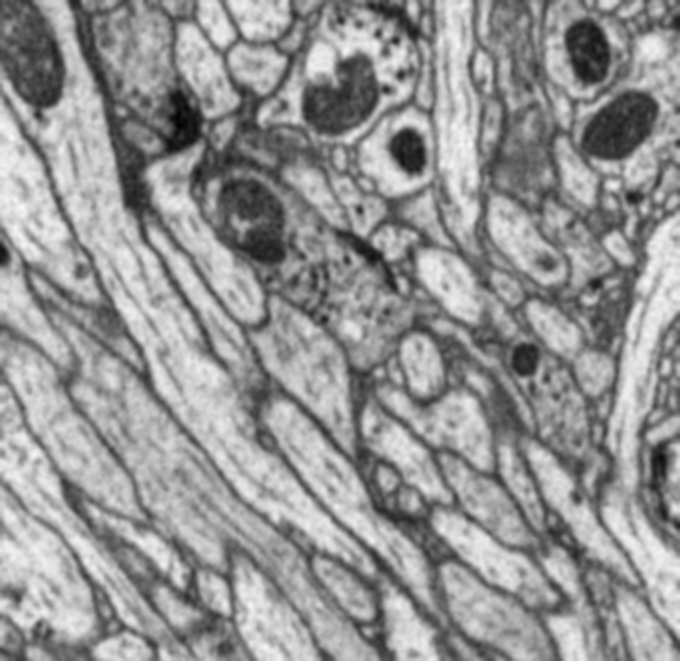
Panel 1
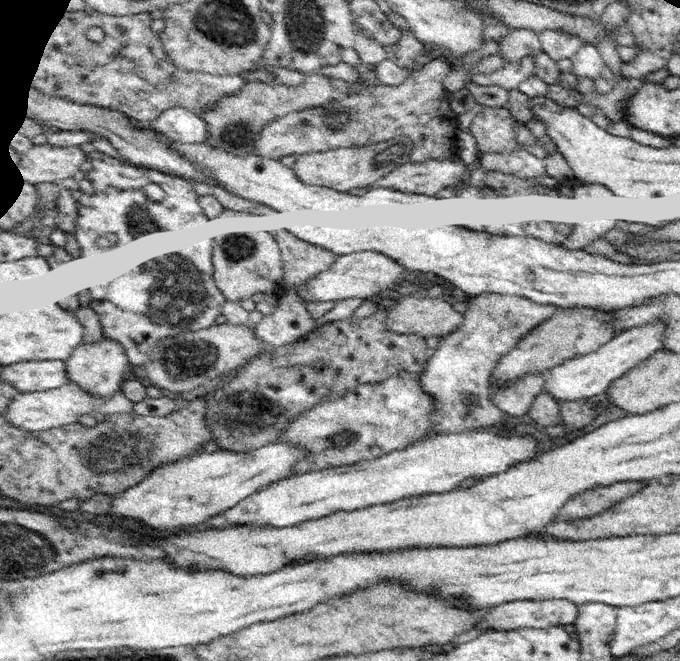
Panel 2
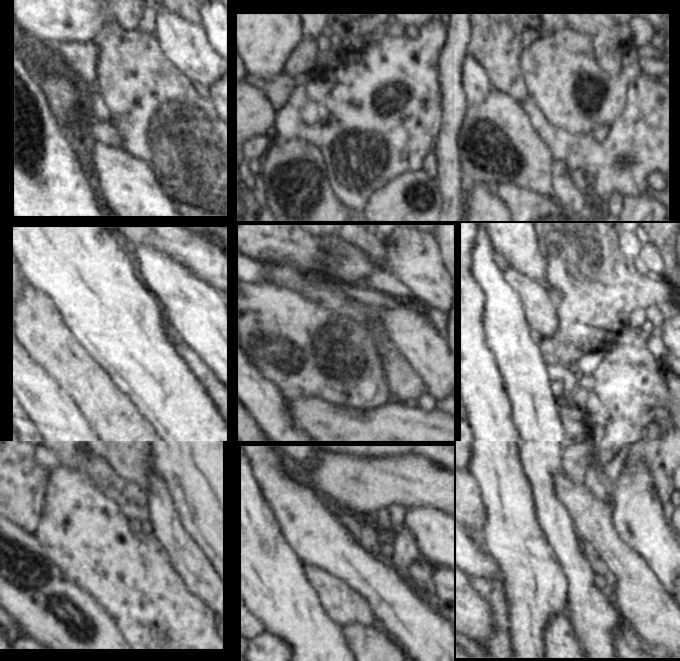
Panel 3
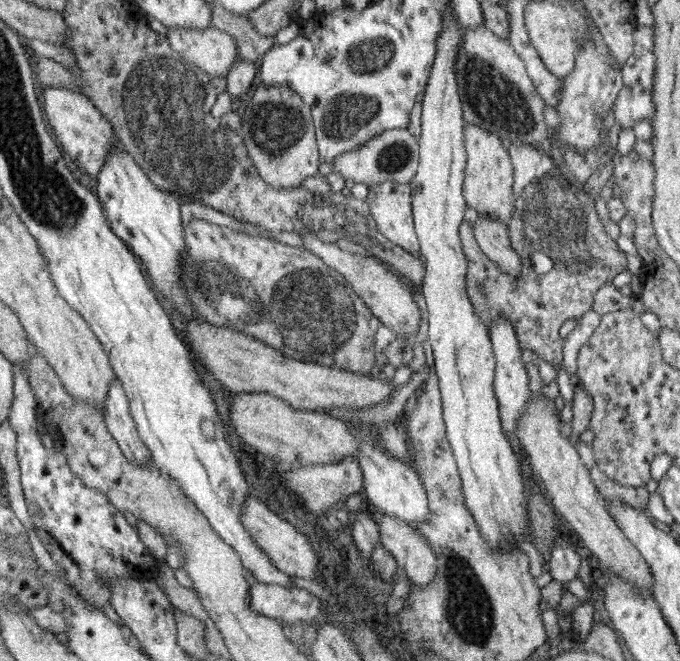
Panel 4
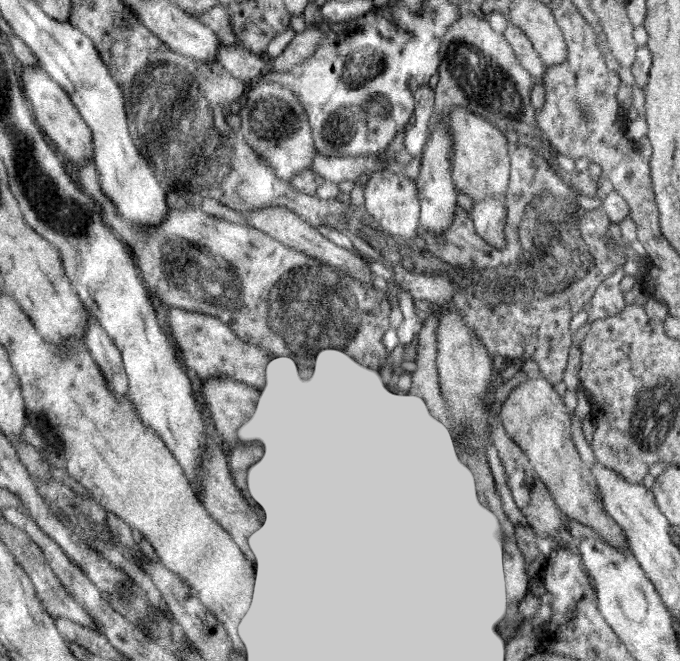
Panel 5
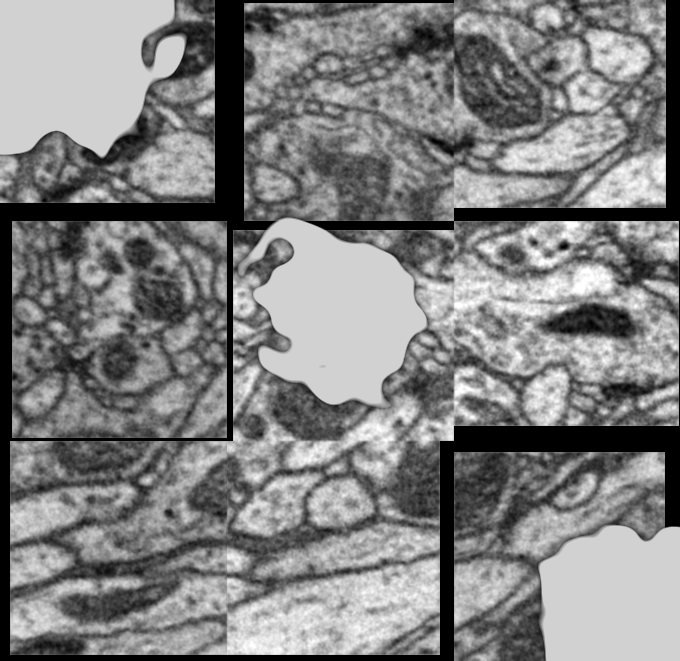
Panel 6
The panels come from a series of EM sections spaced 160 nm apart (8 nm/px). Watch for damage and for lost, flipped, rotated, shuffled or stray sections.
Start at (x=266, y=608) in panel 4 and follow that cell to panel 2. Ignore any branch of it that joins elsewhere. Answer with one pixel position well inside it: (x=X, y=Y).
(x=596, y=623)

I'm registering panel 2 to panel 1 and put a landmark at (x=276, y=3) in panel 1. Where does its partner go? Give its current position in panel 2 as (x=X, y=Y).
(x=57, y=314)

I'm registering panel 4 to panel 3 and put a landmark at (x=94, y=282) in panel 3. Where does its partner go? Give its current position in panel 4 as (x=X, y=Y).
(x=69, y=233)

